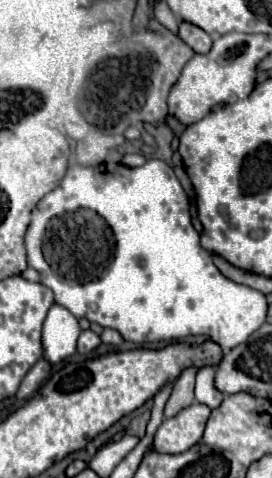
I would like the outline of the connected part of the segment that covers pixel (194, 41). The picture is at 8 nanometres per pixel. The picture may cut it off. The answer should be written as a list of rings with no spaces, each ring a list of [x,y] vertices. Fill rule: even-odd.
[[[180,22],[180,32],[178,36],[196,52],[196,54],[208,54],[210,48],[212,48],[212,38],[200,30],[198,26],[194,24],[188,24],[188,22]]]

